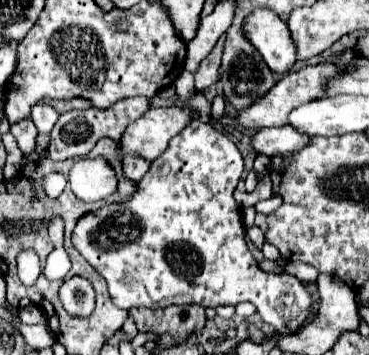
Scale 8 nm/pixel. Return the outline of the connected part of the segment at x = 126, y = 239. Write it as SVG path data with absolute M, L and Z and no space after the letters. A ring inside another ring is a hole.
M192 121L178 137L170 139L166 153L152 161L150 171L138 181L138 191L132 199L106 205L78 219L72 233L72 245L106 279L116 307L164 309L170 305L200 305L204 309L216 309L220 305L250 301L256 305L260 317L274 325L278 333L294 333L294 329L305 324L304 319L312 305L312 297L305 285L288 273L272 275L262 271L244 239L246 229L242 223L242 209L234 199L242 165L242 155L228 135L216 131L210 123ZM286 295L294 295L294 305L286 305ZM290 309L292 318L285 321L286 311Z

